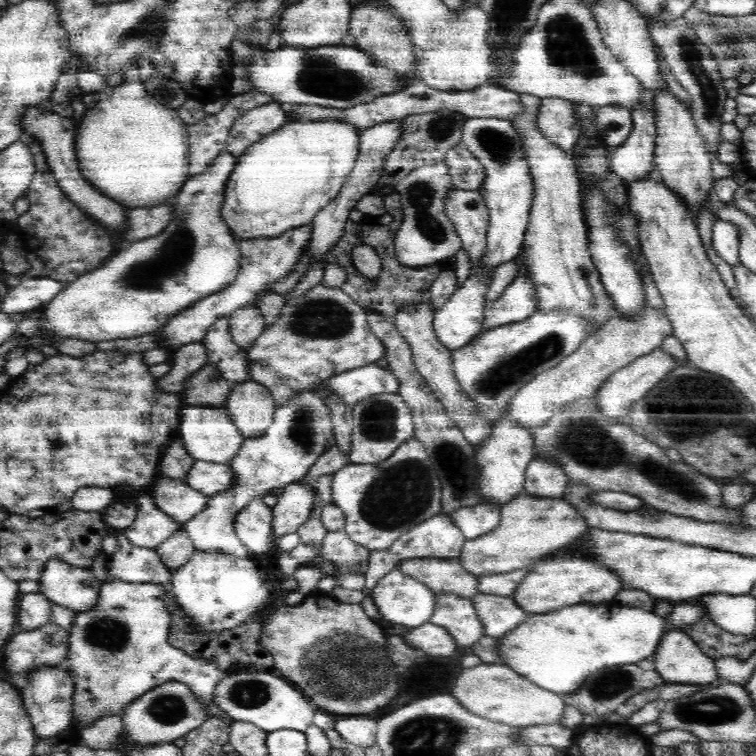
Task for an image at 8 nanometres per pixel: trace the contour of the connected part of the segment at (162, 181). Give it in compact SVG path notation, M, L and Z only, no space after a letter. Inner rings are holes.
M137 74L125 76L123 83L105 90L99 93L99 101L96 105L85 111L85 114L81 118L78 130L75 131L75 153L78 157L79 168L83 178L86 178L87 182L90 182L91 186L94 186L102 195L107 198L113 199L116 203L124 203L130 209L143 207L154 207L162 204L166 204L178 194L182 189L182 186L186 183L189 177L190 160L189 160L189 138L188 131L186 130L187 124L180 119L180 116L176 114L176 110L168 108L168 106L162 106L158 104L156 99L152 98L146 91L146 85L144 81L138 78Z

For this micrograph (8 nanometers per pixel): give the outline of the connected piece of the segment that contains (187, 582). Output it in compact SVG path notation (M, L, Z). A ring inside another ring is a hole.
M195 550L172 575L168 589L202 633L233 630L270 600L270 588L264 585L257 565L249 555L236 555L234 551Z

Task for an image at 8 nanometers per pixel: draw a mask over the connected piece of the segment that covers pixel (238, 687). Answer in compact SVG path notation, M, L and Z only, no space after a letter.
M260 671L226 673L215 688L214 703L233 721L250 722L266 732L290 729L306 733L313 725L313 719L318 710L316 704L294 688L292 682L282 680L276 672Z

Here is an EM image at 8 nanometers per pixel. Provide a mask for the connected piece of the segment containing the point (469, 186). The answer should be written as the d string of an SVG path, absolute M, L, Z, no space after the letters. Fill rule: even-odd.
M460 142L452 146L444 162L448 167L453 186L466 191L482 188L486 180L486 171L464 143Z

